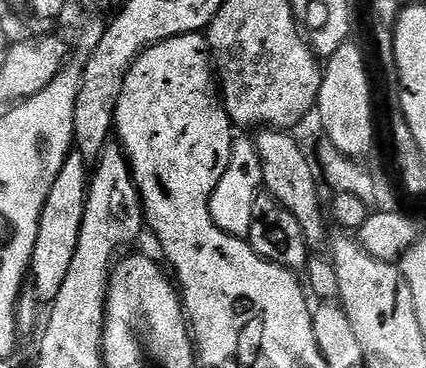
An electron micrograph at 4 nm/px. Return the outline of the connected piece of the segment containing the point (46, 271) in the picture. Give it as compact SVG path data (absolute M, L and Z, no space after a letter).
M71 152L64 160L52 188L48 192L48 200L42 209L36 248L30 257L29 277L34 277L33 293L39 303L52 304L60 293L64 279L68 277L68 267L72 265L72 256L76 256L76 244L80 236L80 228L84 224L86 211L86 192L90 188L91 171L87 162L79 154Z

